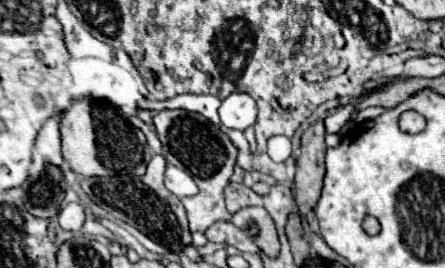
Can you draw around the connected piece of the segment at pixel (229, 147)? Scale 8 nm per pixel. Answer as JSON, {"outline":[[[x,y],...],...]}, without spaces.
{"outline":[[[170,109],[160,111],[154,115],[154,125],[162,145],[166,145],[172,151],[172,155],[178,157],[182,165],[188,167],[192,179],[200,189],[198,195],[182,199],[190,221],[190,233],[206,231],[214,221],[226,221],[228,217],[224,217],[224,187],[228,185],[234,173],[238,157],[238,149],[232,145],[228,135],[222,133],[220,127],[216,131],[216,127],[200,113],[188,113],[188,111],[170,111]]]}

